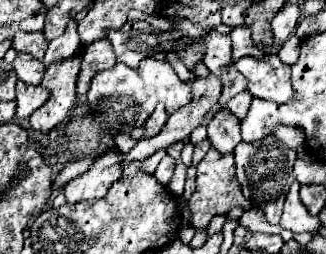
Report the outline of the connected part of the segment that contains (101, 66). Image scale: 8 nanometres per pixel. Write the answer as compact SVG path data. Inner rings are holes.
M97 40L89 46L85 46L83 50L83 64L81 64L81 72L77 78L77 92L79 94L87 94L87 88L93 80L93 76L101 70L109 70L115 66L115 54L111 48L111 42L107 40Z

